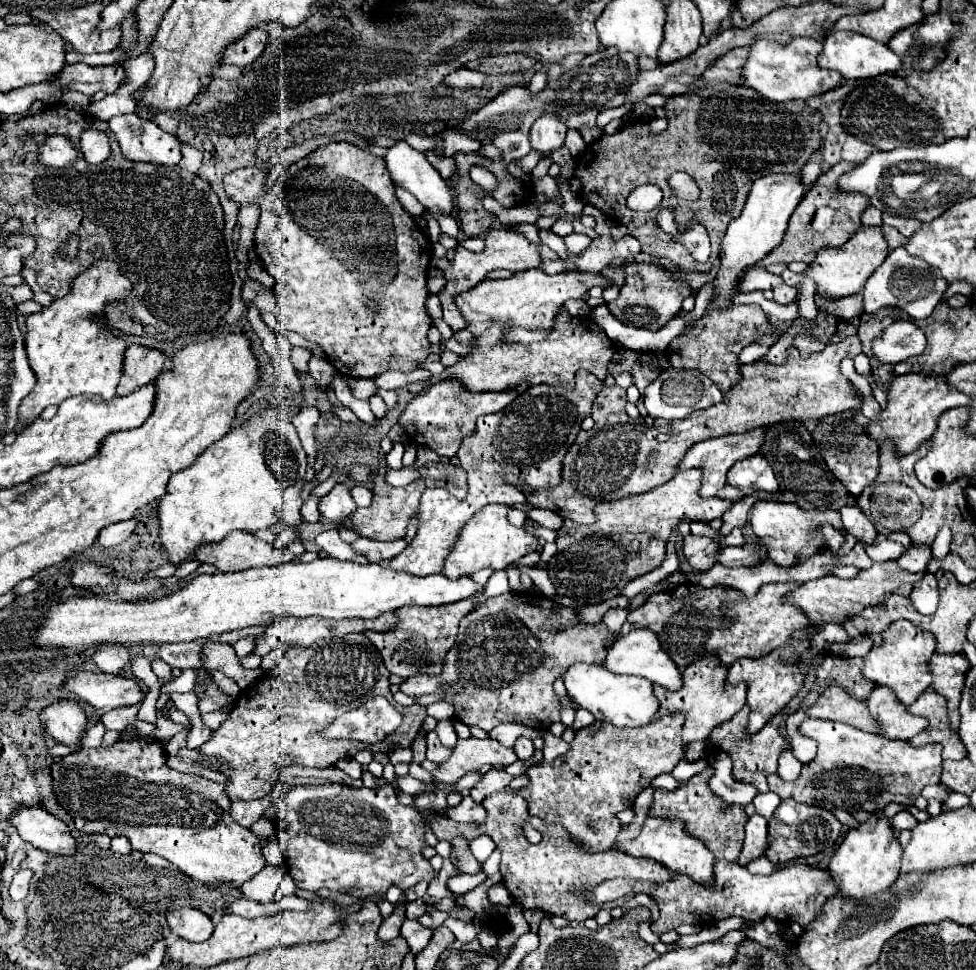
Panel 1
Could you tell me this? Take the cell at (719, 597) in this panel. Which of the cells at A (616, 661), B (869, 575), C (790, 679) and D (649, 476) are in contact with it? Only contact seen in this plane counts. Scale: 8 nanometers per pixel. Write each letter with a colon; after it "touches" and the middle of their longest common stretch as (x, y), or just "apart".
A: touches (661, 645)
B: touches (797, 605)
C: touches (759, 656)
D: apart

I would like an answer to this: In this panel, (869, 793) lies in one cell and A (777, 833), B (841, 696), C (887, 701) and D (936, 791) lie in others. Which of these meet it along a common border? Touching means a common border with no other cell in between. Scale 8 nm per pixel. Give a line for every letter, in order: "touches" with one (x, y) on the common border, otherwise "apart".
A: touches (797, 801)
B: touches (844, 723)
C: touches (893, 738)
D: touches (929, 784)

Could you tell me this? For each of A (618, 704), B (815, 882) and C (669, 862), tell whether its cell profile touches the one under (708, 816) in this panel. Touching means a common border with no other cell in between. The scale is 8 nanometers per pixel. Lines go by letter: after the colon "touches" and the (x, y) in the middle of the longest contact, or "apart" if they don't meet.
A: apart
B: touches (726, 859)
C: touches (688, 831)

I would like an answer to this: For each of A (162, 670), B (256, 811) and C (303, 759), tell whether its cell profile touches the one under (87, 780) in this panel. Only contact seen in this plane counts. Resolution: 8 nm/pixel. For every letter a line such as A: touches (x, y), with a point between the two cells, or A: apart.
A: apart
B: touches (235, 819)
C: touches (226, 793)

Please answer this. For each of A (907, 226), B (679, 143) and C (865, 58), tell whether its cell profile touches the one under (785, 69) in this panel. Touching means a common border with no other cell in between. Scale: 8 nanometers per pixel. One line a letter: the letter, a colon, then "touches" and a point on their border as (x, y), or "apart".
A: apart
B: touches (771, 99)
C: touches (828, 68)

